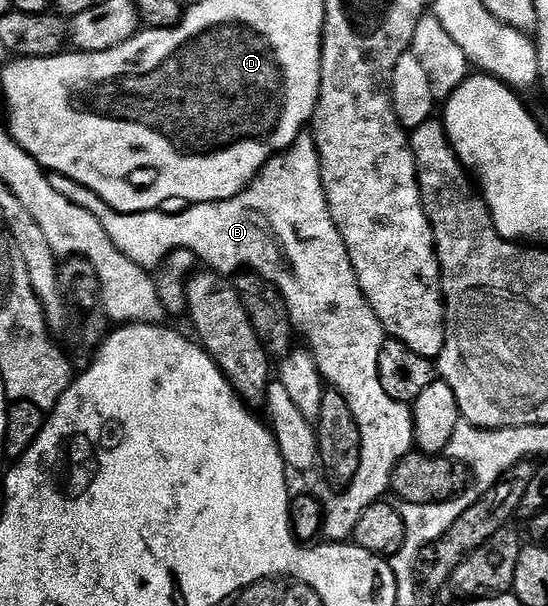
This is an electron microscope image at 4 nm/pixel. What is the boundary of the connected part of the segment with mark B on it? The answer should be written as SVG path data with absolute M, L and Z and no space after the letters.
M304 129L291 147L268 160L259 170L258 177L251 182L251 186L237 193L237 197L229 197L220 203L196 203L183 209L180 215L166 215L168 212L163 209L126 215L105 205L105 201L101 201L97 193L85 189L85 185L77 185L77 181L69 177L52 174L51 184L53 189L57 189L57 193L61 193L61 197L69 197L69 201L89 209L89 213L93 213L93 217L101 221L105 233L109 233L113 245L137 265L148 269L158 268L160 261L168 253L184 247L195 254L200 264L218 271L224 277L250 269L275 284L287 303L291 323L301 339L307 342L304 343L306 350L315 359L319 374L334 390L343 394L345 401L349 401L349 409L353 409L353 417L361 433L361 465L357 473L342 488L343 496L340 499L322 500L322 538L328 543L348 542L354 536L357 521L361 521L361 513L365 513L369 505L380 502L386 496L383 494L391 491L395 466L405 456L412 454L415 447L415 416L408 404L393 401L393 397L389 397L389 393L381 389L377 357L381 353L385 332L377 313L373 313L369 301L363 296L345 241L337 225L331 221L331 207L323 192L321 161L315 136L310 130Z

